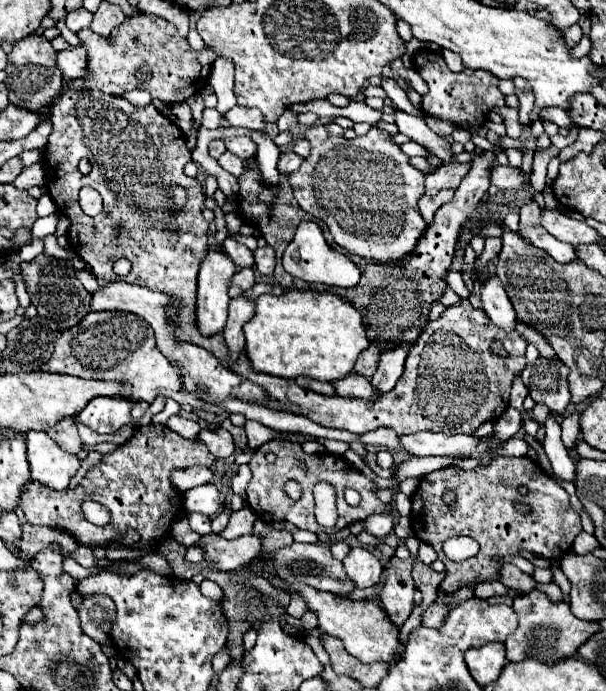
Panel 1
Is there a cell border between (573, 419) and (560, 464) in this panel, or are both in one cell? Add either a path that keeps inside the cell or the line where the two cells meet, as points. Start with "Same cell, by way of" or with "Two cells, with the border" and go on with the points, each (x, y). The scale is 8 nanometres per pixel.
Two cells, with the border (560, 418), (560, 424), (562, 427), (562, 440), (565, 444), (565, 447), (569, 450)

